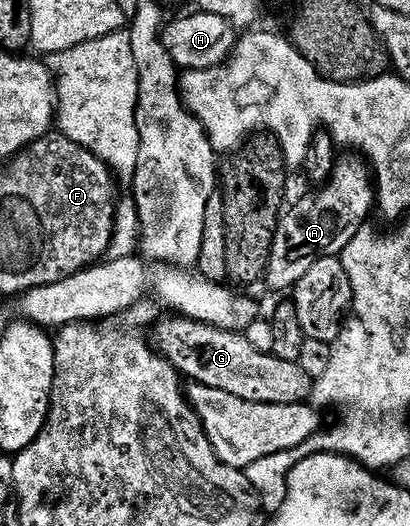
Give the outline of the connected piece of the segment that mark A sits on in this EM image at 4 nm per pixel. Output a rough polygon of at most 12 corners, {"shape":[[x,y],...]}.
{"shape":[[361,158],[274,228],[264,284],[293,292],[367,226],[376,183]]}

